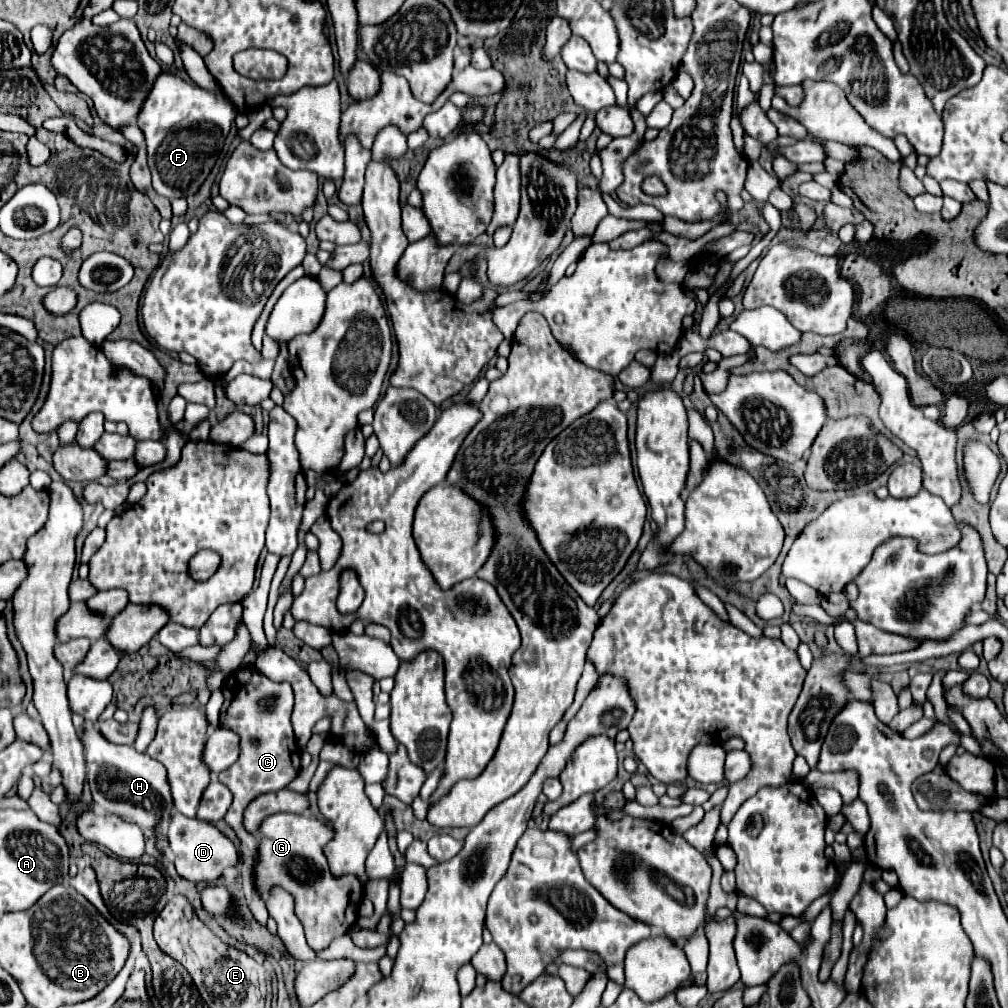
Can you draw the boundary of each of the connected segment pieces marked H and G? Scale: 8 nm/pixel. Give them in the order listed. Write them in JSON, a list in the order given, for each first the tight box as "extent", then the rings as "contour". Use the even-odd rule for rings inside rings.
[{"extent":[79,721,175,829],"contour":[[[91,721],[83,723],[79,739],[85,745],[87,783],[91,787],[93,801],[101,811],[129,817],[145,829],[153,829],[155,823],[171,817],[175,807],[167,785],[167,771],[159,761],[147,757],[147,753],[135,751],[135,747],[107,741]]]},{"extent":[253,813,361,951],"contour":[[[277,813],[275,817],[267,817],[257,831],[259,845],[257,857],[253,865],[255,875],[255,889],[261,895],[267,895],[273,887],[283,887],[295,899],[295,915],[299,917],[307,943],[319,951],[331,943],[333,937],[345,935],[347,929],[357,919],[357,905],[361,901],[361,885],[353,875],[335,879],[329,873],[327,859],[323,855],[323,847],[327,841],[333,839],[333,829],[307,815],[291,815],[291,813]],[[355,887],[355,901],[353,901],[353,915],[347,921],[347,907],[351,899],[351,891]]]}]

